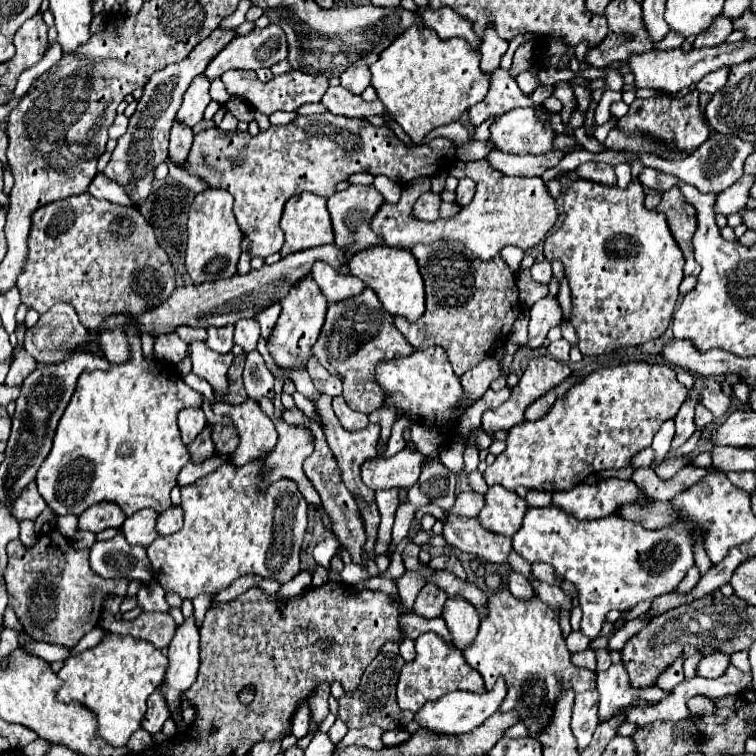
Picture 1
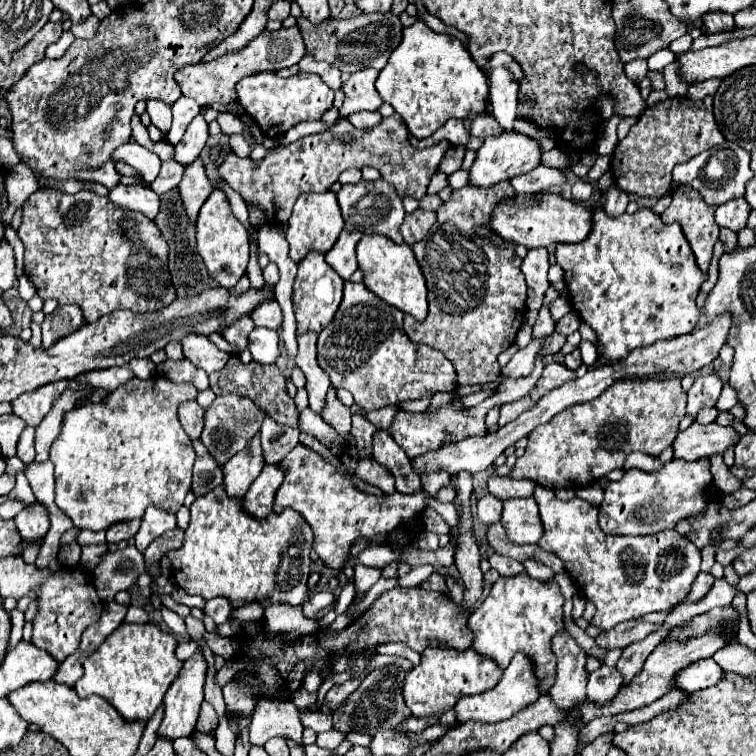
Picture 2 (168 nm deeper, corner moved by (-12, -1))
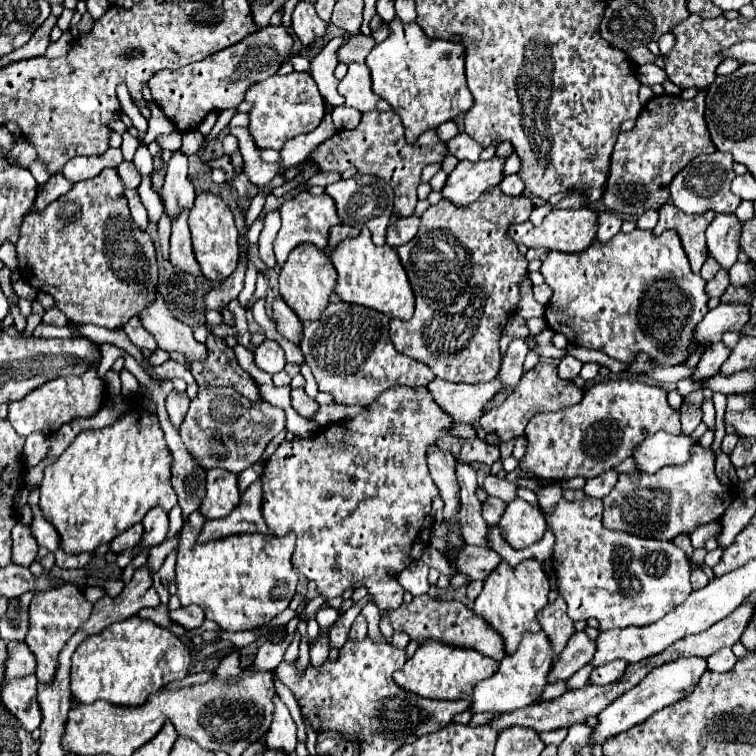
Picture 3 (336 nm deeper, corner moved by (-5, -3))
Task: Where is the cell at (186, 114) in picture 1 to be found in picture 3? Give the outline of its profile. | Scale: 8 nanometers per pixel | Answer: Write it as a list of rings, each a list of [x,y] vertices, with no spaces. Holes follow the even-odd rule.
[[[181,150],[171,152],[165,184],[163,184],[163,202],[169,212],[169,218],[173,220],[183,208],[191,208],[195,200],[193,184],[187,180],[187,156]]]

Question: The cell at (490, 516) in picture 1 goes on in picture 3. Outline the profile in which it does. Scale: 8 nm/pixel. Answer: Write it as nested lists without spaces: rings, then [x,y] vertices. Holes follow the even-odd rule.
[[[521,498],[509,502],[497,526],[503,538],[517,550],[539,542],[547,530],[541,508],[531,506]]]

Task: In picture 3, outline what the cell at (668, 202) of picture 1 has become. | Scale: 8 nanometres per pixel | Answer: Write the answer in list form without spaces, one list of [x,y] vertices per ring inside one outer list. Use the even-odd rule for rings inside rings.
[[[671,202],[663,204],[659,208],[659,222],[653,228],[653,232],[659,236],[665,230],[675,230],[683,242],[683,248],[687,252],[687,258],[691,262],[691,270],[695,274],[699,274],[705,258],[707,258],[707,246],[705,246],[705,228],[707,224],[713,220],[715,212],[709,210],[705,214],[685,214],[681,210],[677,210]]]

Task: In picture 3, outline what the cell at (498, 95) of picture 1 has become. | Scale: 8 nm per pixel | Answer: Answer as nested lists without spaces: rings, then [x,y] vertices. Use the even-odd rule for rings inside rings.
[[[465,132],[451,138],[447,142],[447,148],[449,148],[449,154],[453,154],[455,158],[471,160],[471,162],[477,162],[483,152],[483,146],[479,142],[475,142],[473,138],[469,138],[469,134],[465,134]]]

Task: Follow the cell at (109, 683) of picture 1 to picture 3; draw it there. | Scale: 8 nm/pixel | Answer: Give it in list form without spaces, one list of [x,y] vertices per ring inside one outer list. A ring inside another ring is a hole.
[[[134,615],[81,642],[73,654],[71,694],[83,704],[105,700],[115,706],[143,706],[149,694],[161,690],[167,682],[183,680],[189,660],[187,646],[175,634]]]

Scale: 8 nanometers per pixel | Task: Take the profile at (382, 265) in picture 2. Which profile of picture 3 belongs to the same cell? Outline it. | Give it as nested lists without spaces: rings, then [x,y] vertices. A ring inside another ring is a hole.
[[[361,230],[357,238],[343,240],[331,258],[339,278],[337,278],[337,294],[343,302],[349,304],[361,304],[373,310],[379,310],[383,314],[389,314],[393,318],[409,320],[413,318],[413,306],[415,296],[409,286],[405,268],[401,266],[399,254],[391,246],[375,246],[371,240],[369,230]]]

